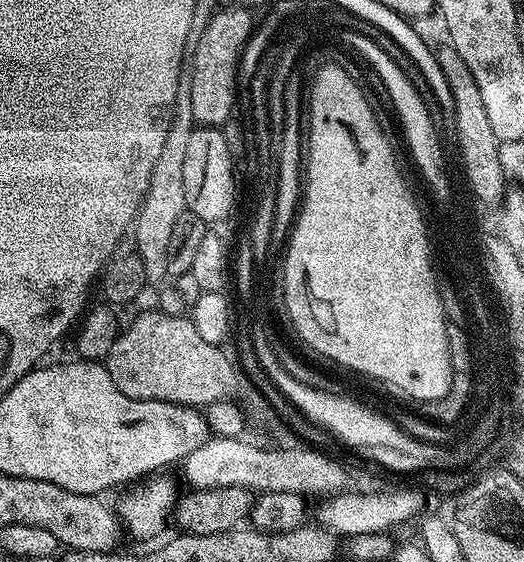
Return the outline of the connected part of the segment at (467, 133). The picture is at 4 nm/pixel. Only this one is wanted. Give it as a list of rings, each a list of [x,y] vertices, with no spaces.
[[[444,43],[440,49],[437,48],[439,69],[443,73],[450,86],[450,93],[454,95],[455,123],[452,126],[456,132],[456,141],[460,156],[458,156],[463,176],[469,183],[473,193],[484,203],[499,204],[508,190],[508,176],[505,173],[499,157],[501,142],[494,135],[494,129],[487,118],[486,107],[483,106],[482,95],[479,94],[478,85],[462,55],[458,54],[456,48],[450,43]]]

